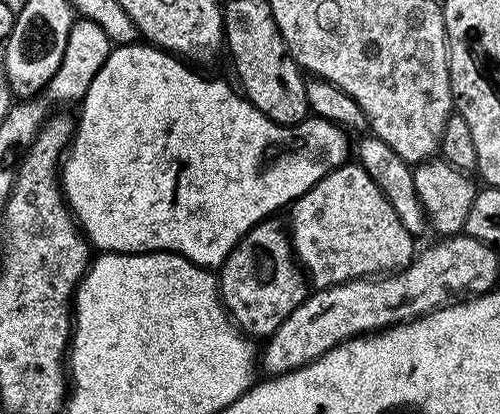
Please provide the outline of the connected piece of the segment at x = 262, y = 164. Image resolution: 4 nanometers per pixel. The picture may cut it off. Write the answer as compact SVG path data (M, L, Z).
M141 41L114 46L103 69L95 73L91 89L87 89L79 104L81 116L76 116L73 141L69 144L59 168L61 194L64 195L65 204L69 206L73 218L77 220L81 234L98 252L143 255L150 251L172 251L173 254L181 255L201 267L217 269L225 262L231 249L235 249L238 241L244 235L250 234L258 223L265 222L280 207L288 208L300 195L310 191L320 179L327 177L327 173L331 173L336 167L342 167L351 155L350 136L331 121L316 117L302 118L293 127L280 127L275 121L259 113L259 109L255 109L255 105L251 105L236 90L233 92L223 80L204 79L181 63L184 62L168 50L146 45Z

